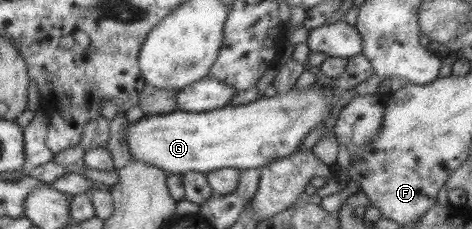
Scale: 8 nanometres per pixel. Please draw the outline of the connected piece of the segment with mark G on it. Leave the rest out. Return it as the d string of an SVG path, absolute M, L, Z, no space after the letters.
M315 85L296 91L293 87L284 95L259 97L247 104L225 105L223 108L205 112L185 112L175 110L158 115L144 115L134 123L128 123L124 128L124 141L130 158L167 173L183 174L184 172L201 172L206 174L218 168L259 169L275 160L285 158L295 152L300 140L316 124L323 124L333 106L333 100L324 98L325 87Z

